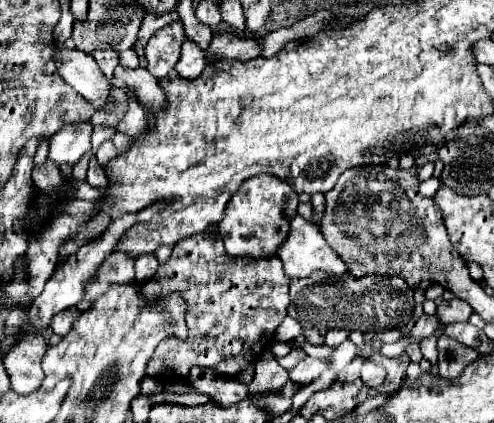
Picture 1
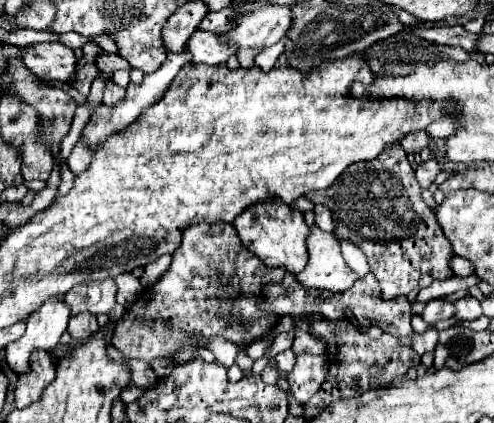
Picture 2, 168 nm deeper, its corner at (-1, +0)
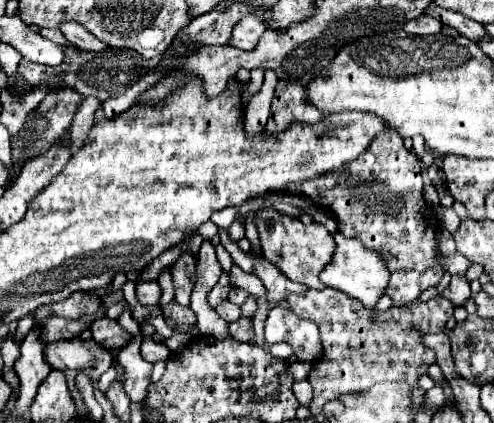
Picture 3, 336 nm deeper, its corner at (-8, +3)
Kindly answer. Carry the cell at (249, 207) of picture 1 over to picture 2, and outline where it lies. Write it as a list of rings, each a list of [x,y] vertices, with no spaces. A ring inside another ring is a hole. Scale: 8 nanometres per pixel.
[[[265,201],[265,205],[253,205],[235,217],[233,227],[241,243],[257,255],[267,267],[283,267],[289,273],[299,273],[307,265],[307,247],[305,239],[309,235],[309,227],[305,225],[303,213],[293,209],[291,205],[277,205],[277,201]]]

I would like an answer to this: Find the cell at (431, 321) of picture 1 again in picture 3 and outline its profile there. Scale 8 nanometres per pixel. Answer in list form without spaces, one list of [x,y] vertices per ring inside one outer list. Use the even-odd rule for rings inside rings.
[[[452,276],[448,288],[442,292],[442,296],[448,298],[452,304],[462,306],[462,304],[472,296],[472,292],[470,292],[470,282],[466,280],[466,276]]]

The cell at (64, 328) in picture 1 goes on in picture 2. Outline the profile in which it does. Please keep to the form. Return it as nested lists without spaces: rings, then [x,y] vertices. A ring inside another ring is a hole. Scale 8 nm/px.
[[[93,313],[71,315],[69,327],[67,327],[67,333],[71,335],[71,343],[81,343],[97,331],[99,331],[99,323],[97,323],[97,317]]]

